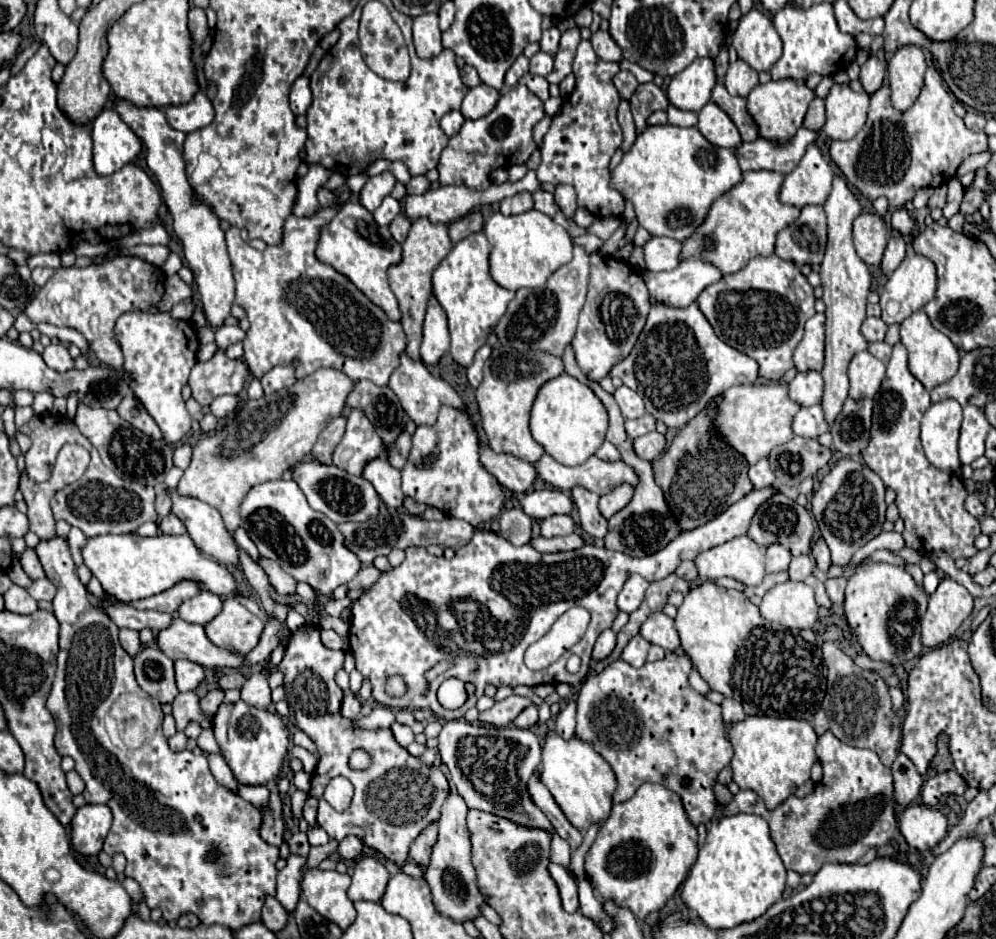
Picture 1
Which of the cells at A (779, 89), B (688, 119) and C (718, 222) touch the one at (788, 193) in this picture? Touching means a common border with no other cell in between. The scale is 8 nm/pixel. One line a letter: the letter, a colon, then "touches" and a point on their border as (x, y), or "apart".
A: apart
B: apart
C: touches (783, 202)

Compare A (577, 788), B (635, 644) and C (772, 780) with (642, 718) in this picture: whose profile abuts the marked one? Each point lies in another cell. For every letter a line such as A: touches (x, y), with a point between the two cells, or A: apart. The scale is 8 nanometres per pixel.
A: touches (604, 760)
B: touches (632, 664)
C: touches (730, 744)

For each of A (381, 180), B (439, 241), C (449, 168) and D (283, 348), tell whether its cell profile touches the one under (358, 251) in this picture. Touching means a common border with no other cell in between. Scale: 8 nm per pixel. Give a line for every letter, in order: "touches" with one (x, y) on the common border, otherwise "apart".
A: touches (362, 206)
B: touches (389, 284)
C: apart
D: touches (344, 274)

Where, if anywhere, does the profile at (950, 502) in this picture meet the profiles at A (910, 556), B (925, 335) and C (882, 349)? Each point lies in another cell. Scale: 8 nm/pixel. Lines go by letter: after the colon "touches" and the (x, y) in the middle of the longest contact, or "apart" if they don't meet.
A: touches (915, 550)
B: touches (910, 370)
C: touches (890, 355)

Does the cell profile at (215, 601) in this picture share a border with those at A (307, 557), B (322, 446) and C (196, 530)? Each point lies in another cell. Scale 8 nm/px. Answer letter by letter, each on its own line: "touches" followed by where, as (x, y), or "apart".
A: apart
B: apart
C: apart

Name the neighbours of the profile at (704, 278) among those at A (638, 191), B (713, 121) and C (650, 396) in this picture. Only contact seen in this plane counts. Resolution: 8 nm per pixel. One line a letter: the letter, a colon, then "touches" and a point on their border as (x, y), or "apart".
A: apart
B: apart
C: touches (673, 306)

